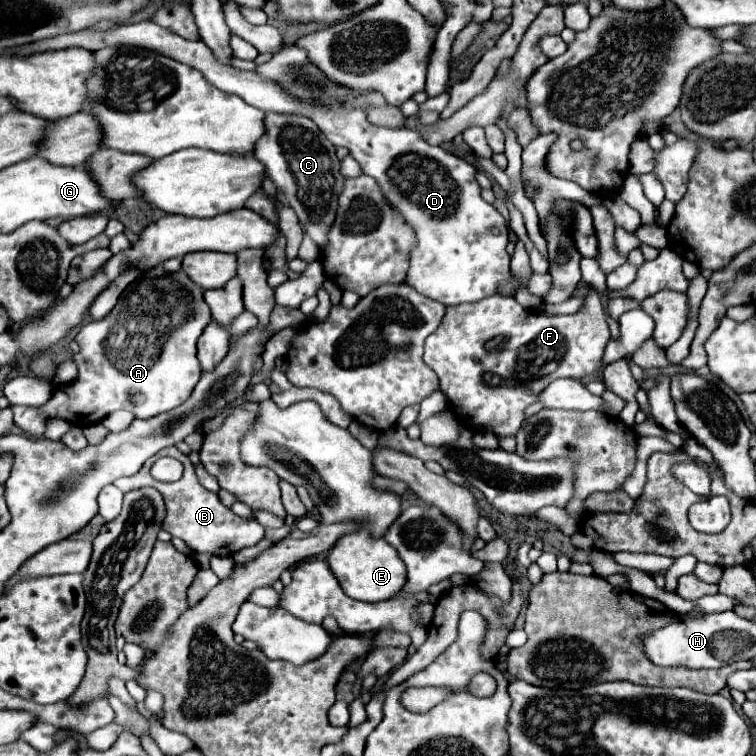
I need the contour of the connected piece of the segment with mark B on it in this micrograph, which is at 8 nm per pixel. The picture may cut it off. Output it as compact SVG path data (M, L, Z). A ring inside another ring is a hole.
M176 446L164 448L162 452L158 452L156 456L148 458L144 462L144 466L140 468L140 472L136 472L134 476L128 478L118 478L114 482L116 488L120 488L122 492L130 492L136 488L156 488L164 502L166 502L166 524L162 526L166 532L170 532L176 538L182 538L190 550L194 552L206 552L212 556L234 556L238 550L246 548L246 546L254 546L264 538L264 528L256 522L256 520L248 520L248 518L240 518L236 514L232 514L230 508L226 508L216 492L206 490L198 478L194 478L194 464L190 462L190 458L186 454L182 454ZM160 456L174 456L184 464L184 476L178 482L158 482L150 476L150 466L160 458Z

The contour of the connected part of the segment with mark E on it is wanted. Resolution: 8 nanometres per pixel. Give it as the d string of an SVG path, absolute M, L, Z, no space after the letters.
M358 528L336 542L336 548L328 552L326 558L332 574L336 576L342 590L354 600L362 602L382 602L396 596L406 584L406 566L396 554L396 550L384 540L374 540L366 528Z

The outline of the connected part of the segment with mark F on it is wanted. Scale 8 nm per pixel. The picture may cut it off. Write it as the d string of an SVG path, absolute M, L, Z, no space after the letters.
M594 288L576 314L546 316L538 310L520 306L512 296L494 294L476 304L448 306L438 330L426 338L424 362L436 372L440 390L450 400L454 414L472 430L488 430L496 436L514 436L526 420L524 410L534 404L550 382L556 378L584 378L604 368L604 346L610 340L608 322L604 318L602 294Z

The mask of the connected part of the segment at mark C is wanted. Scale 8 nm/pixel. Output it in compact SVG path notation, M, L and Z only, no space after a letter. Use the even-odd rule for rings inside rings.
M268 112L264 138L256 142L254 154L266 166L266 174L276 184L278 192L286 196L288 206L296 212L304 234L310 236L318 248L322 248L334 224L338 196L342 194L346 180L340 174L340 160L336 156L334 144L328 142L322 130L306 116Z

